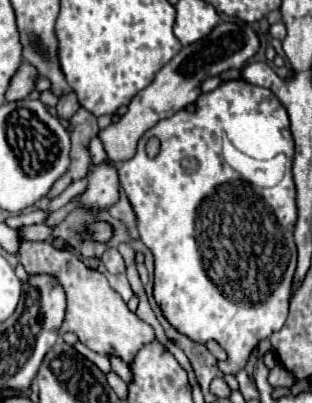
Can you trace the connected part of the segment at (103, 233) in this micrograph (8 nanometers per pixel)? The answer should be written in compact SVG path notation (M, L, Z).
M94 223L90 225L90 231L94 233L96 241L108 241L112 237L112 227L108 223Z

